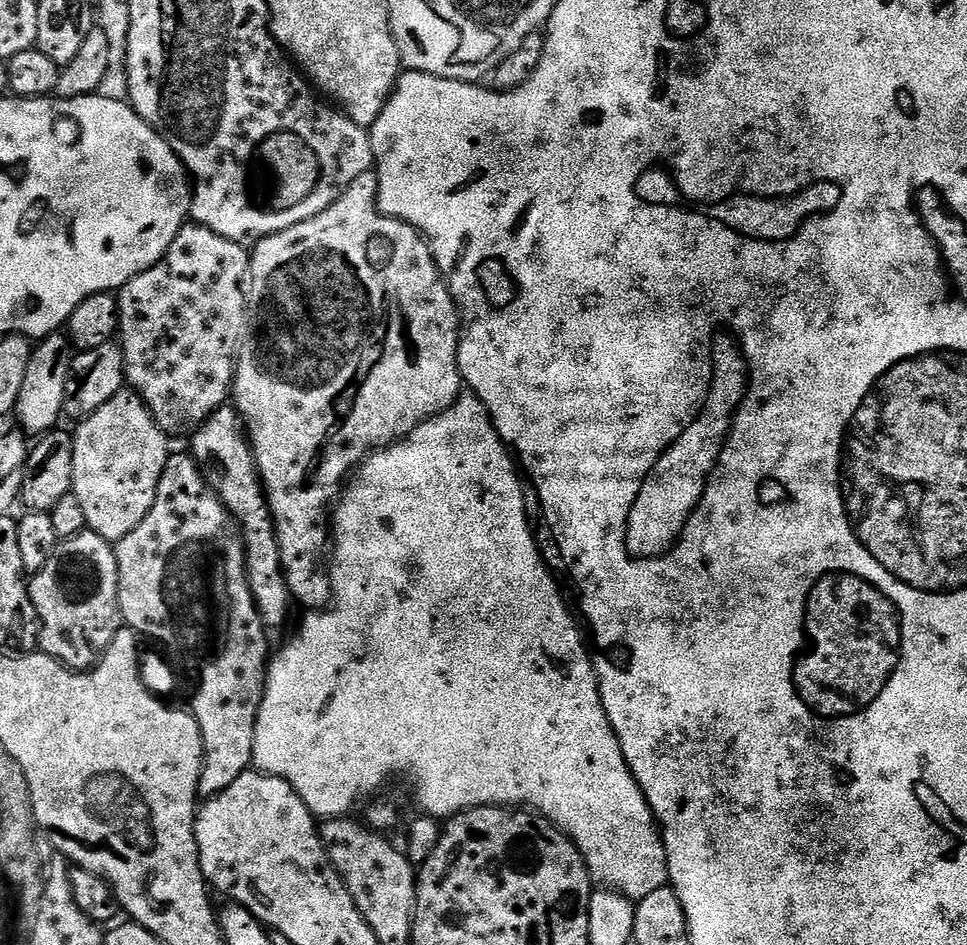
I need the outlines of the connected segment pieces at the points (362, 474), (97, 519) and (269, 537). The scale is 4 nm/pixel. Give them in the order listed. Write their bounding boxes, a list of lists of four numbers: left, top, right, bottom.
[[252,394,668,902],[71,392,170,542],[190,407,294,629]]

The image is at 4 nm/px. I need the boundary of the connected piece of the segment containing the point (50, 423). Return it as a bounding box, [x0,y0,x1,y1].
[15,334,74,438]

